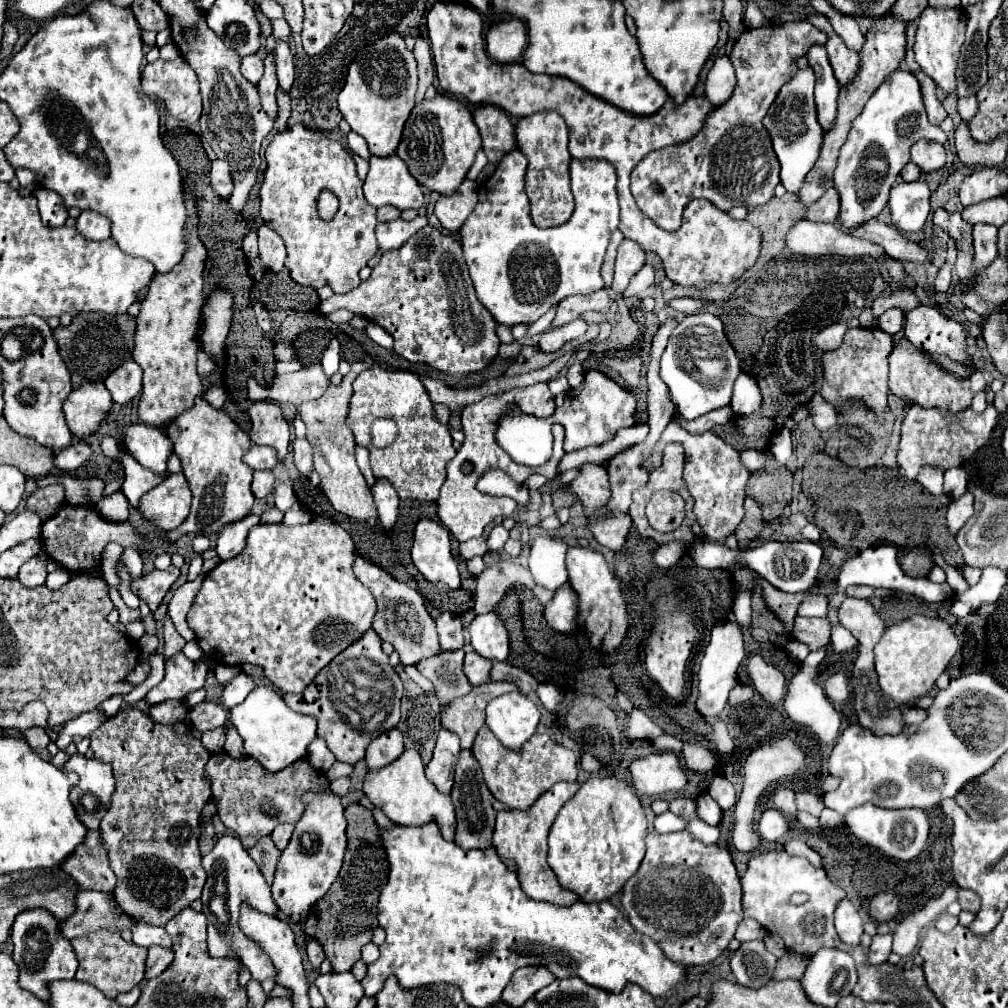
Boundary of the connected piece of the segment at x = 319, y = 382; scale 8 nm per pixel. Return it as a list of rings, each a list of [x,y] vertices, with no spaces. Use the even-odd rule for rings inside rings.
[[[314,364],[310,368],[302,368],[300,372],[288,374],[288,376],[276,376],[276,392],[274,392],[274,402],[282,404],[294,404],[300,406],[308,400],[320,398],[330,380],[322,370],[322,364]]]

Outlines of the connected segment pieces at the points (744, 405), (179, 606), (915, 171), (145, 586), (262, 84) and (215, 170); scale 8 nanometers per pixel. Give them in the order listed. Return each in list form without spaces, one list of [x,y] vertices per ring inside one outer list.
[[[740,374],[734,384],[734,398],[732,398],[732,410],[742,416],[750,416],[758,412],[762,406],[762,392],[756,384],[756,380],[748,374]]]
[[[200,574],[194,582],[182,584],[182,586],[174,592],[174,596],[172,596],[170,604],[168,604],[168,618],[172,620],[176,632],[187,642],[195,640],[195,634],[192,632],[192,628],[186,624],[186,614],[188,614],[188,610],[192,608],[194,598],[196,598],[200,586],[202,586],[202,578],[204,578],[204,574]]]
[[[908,162],[908,164],[904,166],[904,170],[902,170],[900,176],[902,176],[904,182],[916,182],[916,180],[920,178],[920,174],[922,174],[920,168],[918,168],[914,162]]]
[[[170,564],[166,570],[156,570],[154,568],[152,572],[140,576],[138,580],[132,580],[130,588],[154,612],[158,608],[158,604],[162,602],[162,598],[166,596],[166,592],[170,590],[170,586],[176,582],[178,576],[180,576],[180,570]]]
[[[270,52],[264,60],[266,72],[262,76],[262,80],[258,82],[258,92],[262,98],[262,106],[264,110],[274,118],[276,116],[276,90],[278,90],[278,78],[276,78],[276,70],[274,70],[274,54]]]
[[[214,160],[212,162],[212,170],[210,170],[210,184],[214,188],[214,192],[222,198],[230,196],[230,192],[234,190],[234,182],[232,182],[232,174],[230,174],[230,166],[224,160]]]

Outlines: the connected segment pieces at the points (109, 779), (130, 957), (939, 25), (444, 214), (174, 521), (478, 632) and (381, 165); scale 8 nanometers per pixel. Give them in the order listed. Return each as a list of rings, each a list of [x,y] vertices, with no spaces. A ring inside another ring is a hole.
[[[76,752],[68,758],[64,770],[74,770],[80,778],[76,788],[70,790],[70,800],[76,808],[78,820],[82,820],[90,830],[98,828],[114,792],[114,774],[110,764],[102,764],[96,758],[86,758]],[[82,798],[90,798],[90,804],[82,804]]]
[[[98,930],[94,934],[72,938],[72,948],[78,956],[80,968],[76,972],[76,980],[88,982],[102,990],[108,998],[116,998],[122,992],[130,992],[142,978],[144,978],[144,962],[146,962],[146,948],[136,946],[134,942],[126,942],[120,934]]]
[[[926,8],[922,16],[918,18],[918,30],[916,30],[916,44],[914,54],[918,66],[934,78],[938,88],[942,88],[944,94],[956,94],[956,64],[960,58],[960,48],[964,44],[964,32],[966,32],[966,10],[964,8]]]
[[[466,178],[452,196],[440,196],[440,200],[436,202],[434,214],[442,222],[442,226],[446,230],[450,230],[452,234],[456,234],[456,238],[458,238],[460,228],[466,222],[466,218],[470,216],[470,212],[474,210],[476,200],[478,200],[476,182]]]
[[[168,474],[168,478],[140,498],[138,510],[146,522],[158,530],[178,528],[190,512],[192,492],[184,474]]]
[[[496,612],[476,616],[468,632],[472,638],[472,646],[480,656],[488,660],[506,660],[510,652],[508,632]]]
[[[396,154],[370,158],[370,170],[364,180],[364,196],[376,208],[390,204],[398,210],[418,210],[424,204],[420,184],[414,176],[410,176],[406,164],[402,164]]]

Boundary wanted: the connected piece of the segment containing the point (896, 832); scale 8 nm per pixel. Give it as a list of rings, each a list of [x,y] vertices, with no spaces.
[[[862,804],[858,808],[852,808],[846,816],[846,824],[850,826],[850,830],[868,846],[878,848],[880,852],[898,858],[898,860],[912,860],[916,858],[922,850],[924,844],[928,840],[928,830],[930,830],[930,822],[926,812],[910,808],[910,810],[886,810],[880,808],[876,804]]]

